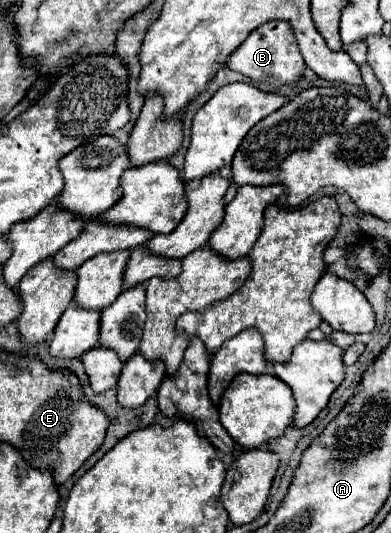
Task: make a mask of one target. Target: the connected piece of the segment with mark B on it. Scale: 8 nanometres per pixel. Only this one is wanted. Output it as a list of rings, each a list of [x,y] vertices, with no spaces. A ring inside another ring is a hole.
[[[280,20],[266,22],[264,26],[256,28],[244,40],[244,44],[226,60],[226,66],[256,82],[264,82],[264,84],[272,84],[272,86],[296,82],[298,78],[302,78],[302,72],[306,68],[304,58],[298,52],[298,44],[292,34],[292,28],[288,26],[288,22],[280,22]]]

